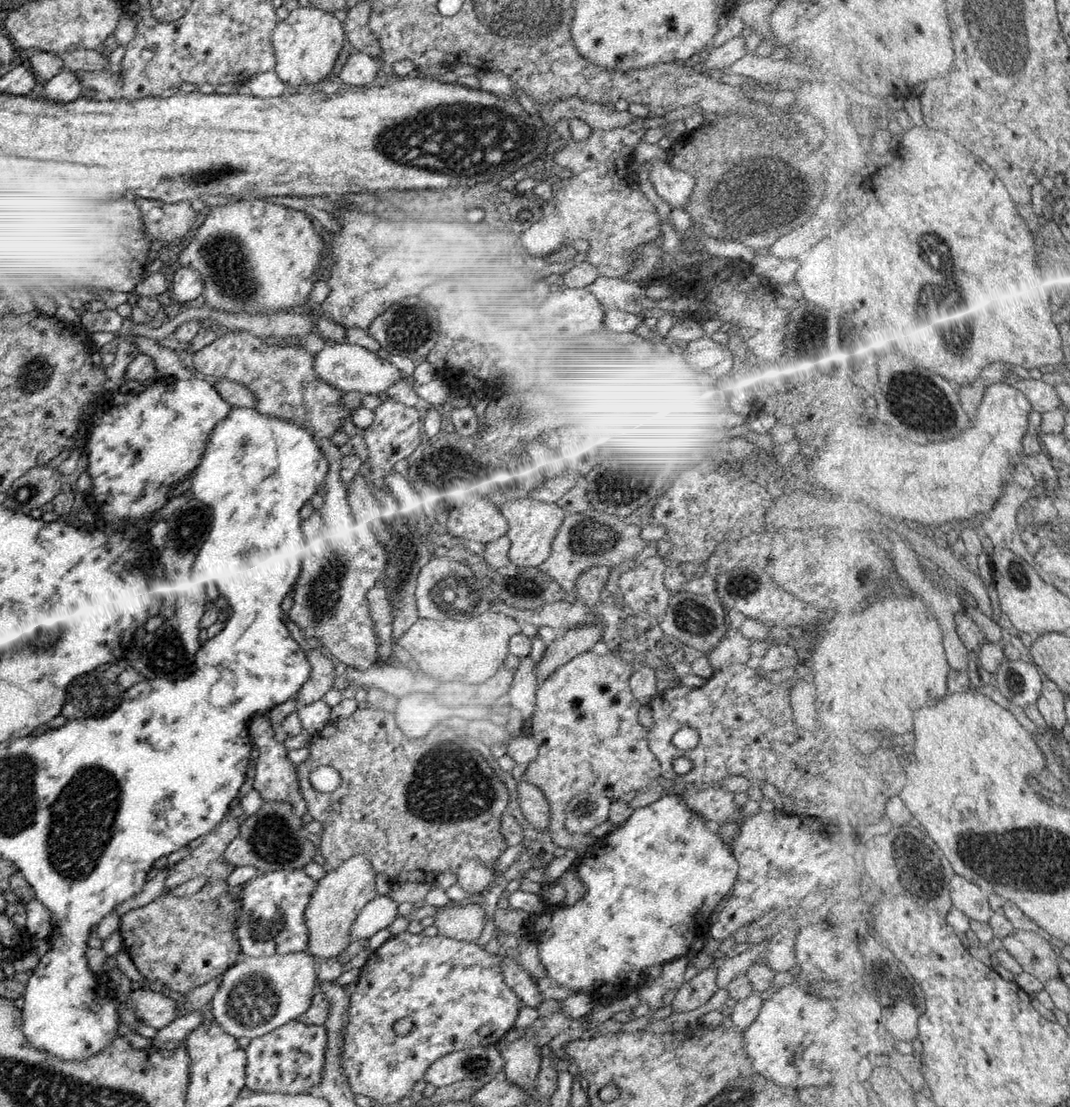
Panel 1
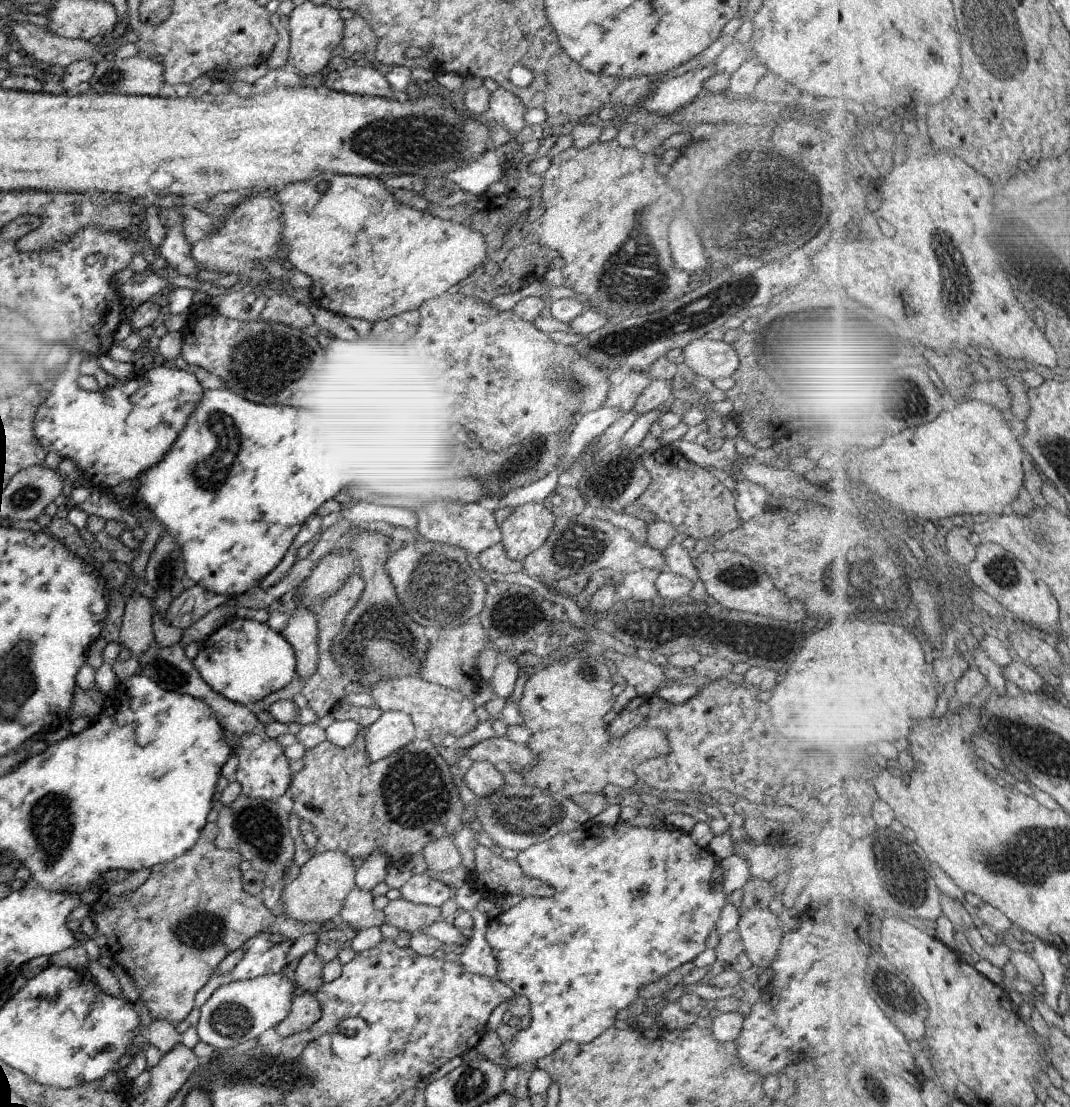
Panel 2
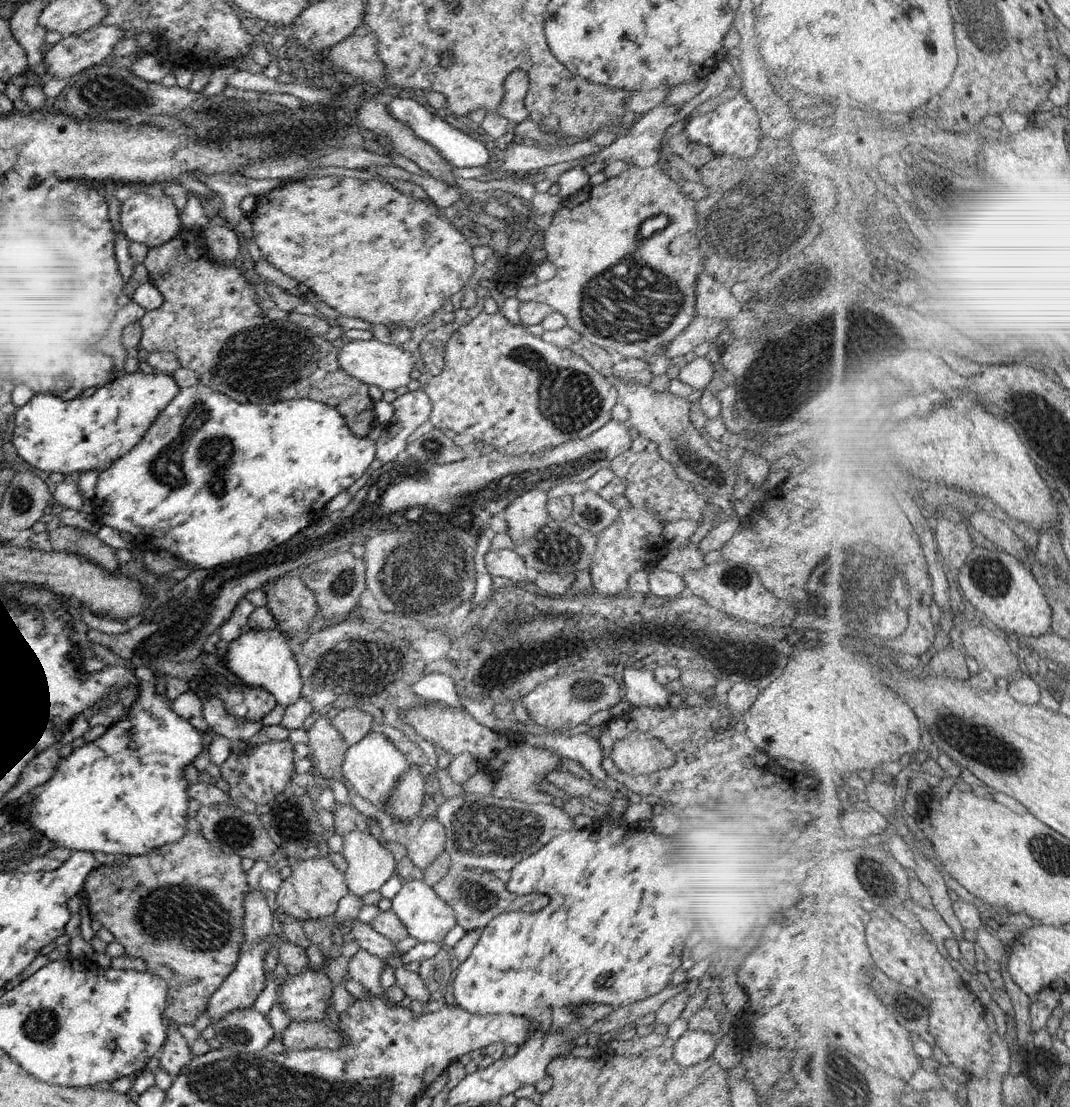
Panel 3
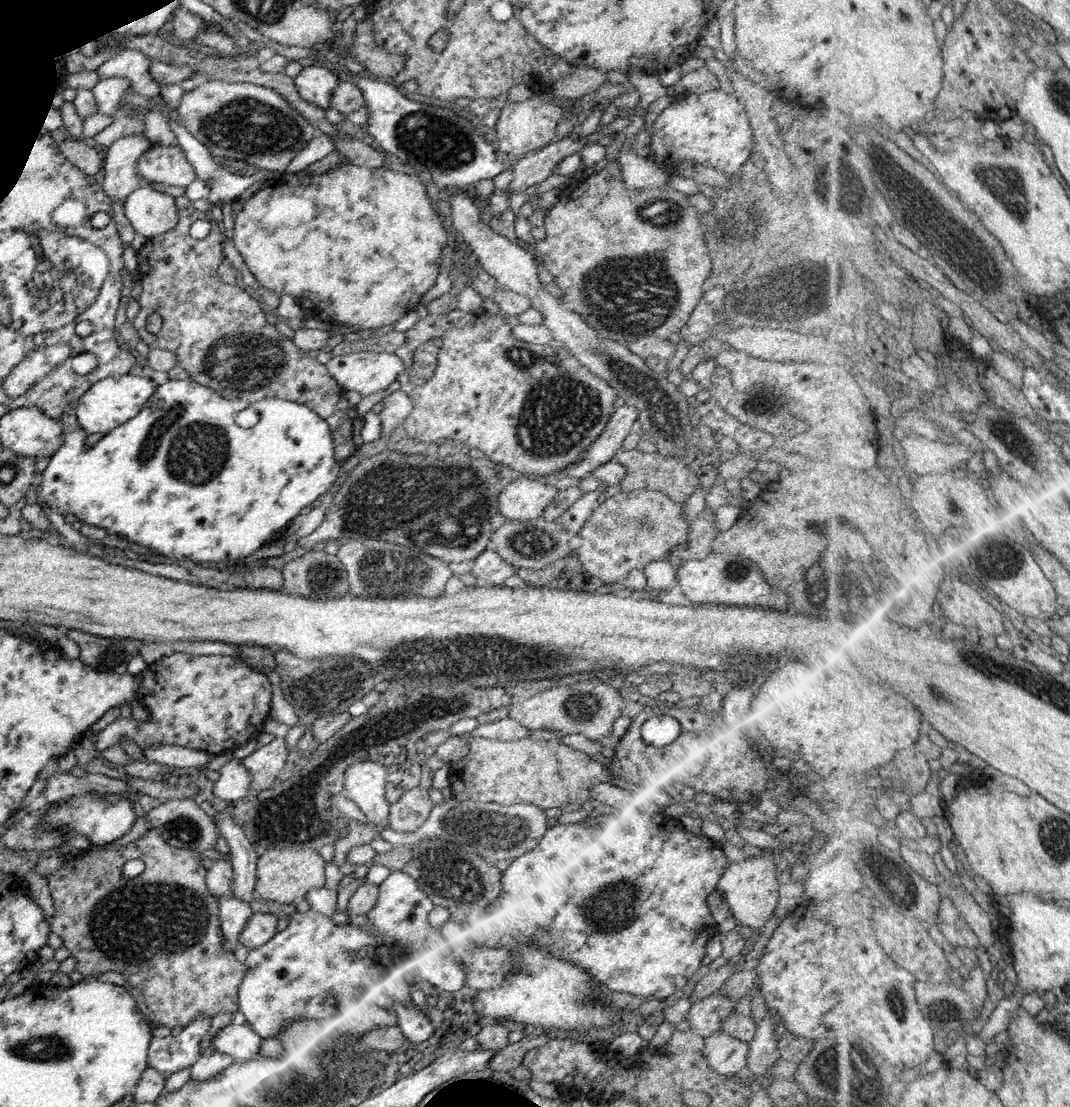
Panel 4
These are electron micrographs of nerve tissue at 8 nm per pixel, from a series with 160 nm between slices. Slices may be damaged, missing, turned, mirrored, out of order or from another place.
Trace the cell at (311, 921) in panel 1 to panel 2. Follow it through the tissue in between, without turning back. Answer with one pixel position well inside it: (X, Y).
(316, 896)

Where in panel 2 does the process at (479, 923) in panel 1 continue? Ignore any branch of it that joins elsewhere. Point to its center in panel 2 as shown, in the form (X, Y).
(404, 916)

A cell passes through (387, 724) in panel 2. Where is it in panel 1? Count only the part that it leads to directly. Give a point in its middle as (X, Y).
(417, 714)

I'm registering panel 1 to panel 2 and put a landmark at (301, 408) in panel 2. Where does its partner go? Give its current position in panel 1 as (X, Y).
(294, 410)

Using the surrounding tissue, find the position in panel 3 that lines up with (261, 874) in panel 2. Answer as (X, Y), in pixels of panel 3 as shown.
(270, 880)

